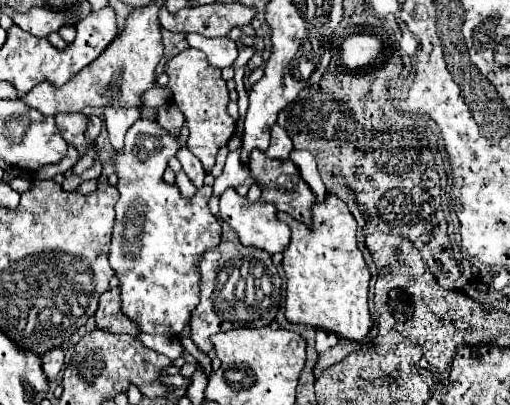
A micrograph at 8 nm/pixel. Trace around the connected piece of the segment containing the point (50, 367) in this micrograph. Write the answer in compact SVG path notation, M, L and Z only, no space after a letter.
M51 349L51 351L47 351L47 355L41 357L41 361L43 361L43 373L45 373L47 381L53 381L63 367L63 351Z

